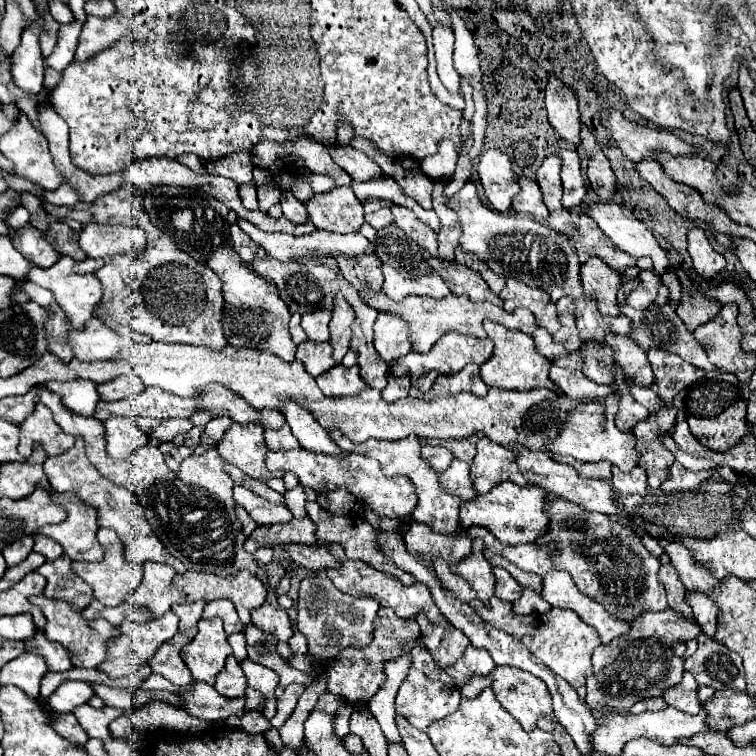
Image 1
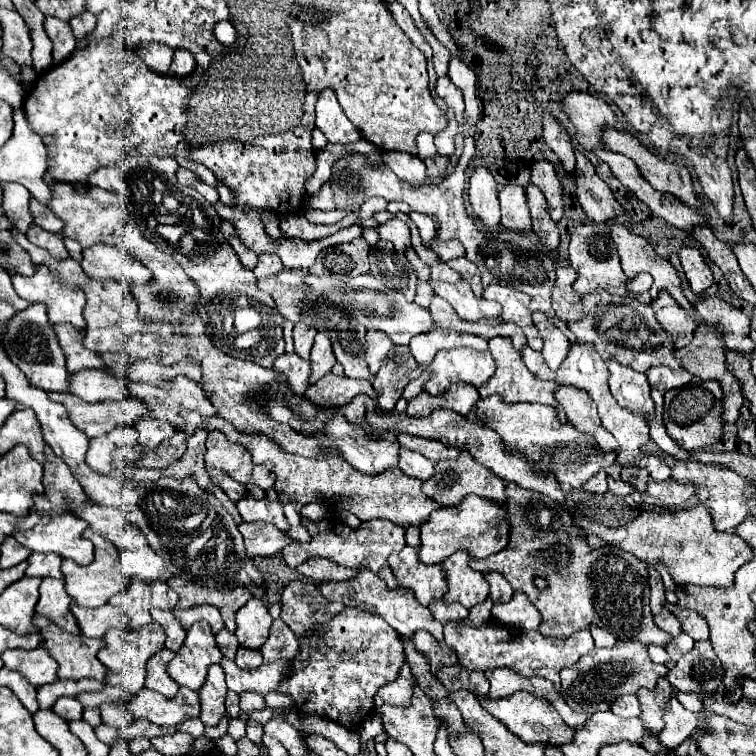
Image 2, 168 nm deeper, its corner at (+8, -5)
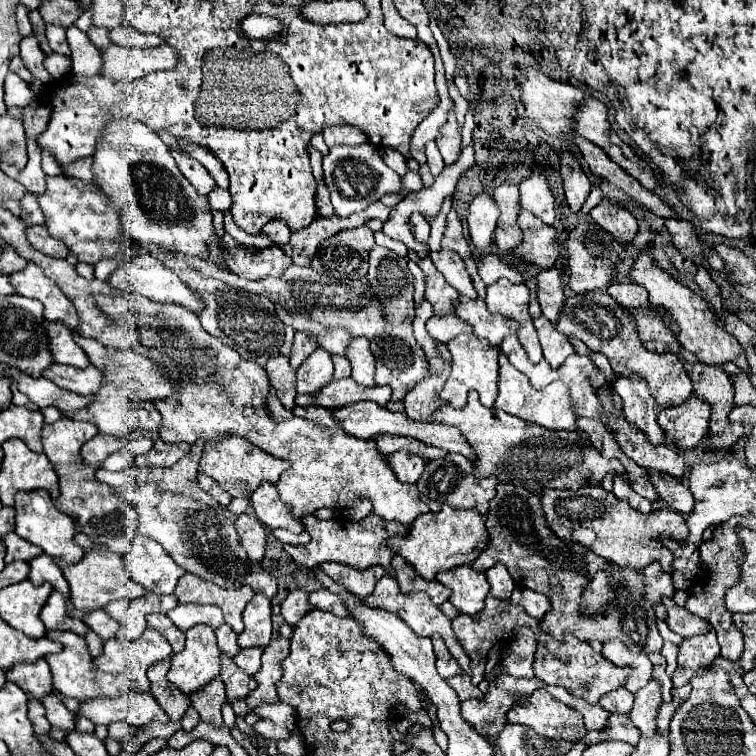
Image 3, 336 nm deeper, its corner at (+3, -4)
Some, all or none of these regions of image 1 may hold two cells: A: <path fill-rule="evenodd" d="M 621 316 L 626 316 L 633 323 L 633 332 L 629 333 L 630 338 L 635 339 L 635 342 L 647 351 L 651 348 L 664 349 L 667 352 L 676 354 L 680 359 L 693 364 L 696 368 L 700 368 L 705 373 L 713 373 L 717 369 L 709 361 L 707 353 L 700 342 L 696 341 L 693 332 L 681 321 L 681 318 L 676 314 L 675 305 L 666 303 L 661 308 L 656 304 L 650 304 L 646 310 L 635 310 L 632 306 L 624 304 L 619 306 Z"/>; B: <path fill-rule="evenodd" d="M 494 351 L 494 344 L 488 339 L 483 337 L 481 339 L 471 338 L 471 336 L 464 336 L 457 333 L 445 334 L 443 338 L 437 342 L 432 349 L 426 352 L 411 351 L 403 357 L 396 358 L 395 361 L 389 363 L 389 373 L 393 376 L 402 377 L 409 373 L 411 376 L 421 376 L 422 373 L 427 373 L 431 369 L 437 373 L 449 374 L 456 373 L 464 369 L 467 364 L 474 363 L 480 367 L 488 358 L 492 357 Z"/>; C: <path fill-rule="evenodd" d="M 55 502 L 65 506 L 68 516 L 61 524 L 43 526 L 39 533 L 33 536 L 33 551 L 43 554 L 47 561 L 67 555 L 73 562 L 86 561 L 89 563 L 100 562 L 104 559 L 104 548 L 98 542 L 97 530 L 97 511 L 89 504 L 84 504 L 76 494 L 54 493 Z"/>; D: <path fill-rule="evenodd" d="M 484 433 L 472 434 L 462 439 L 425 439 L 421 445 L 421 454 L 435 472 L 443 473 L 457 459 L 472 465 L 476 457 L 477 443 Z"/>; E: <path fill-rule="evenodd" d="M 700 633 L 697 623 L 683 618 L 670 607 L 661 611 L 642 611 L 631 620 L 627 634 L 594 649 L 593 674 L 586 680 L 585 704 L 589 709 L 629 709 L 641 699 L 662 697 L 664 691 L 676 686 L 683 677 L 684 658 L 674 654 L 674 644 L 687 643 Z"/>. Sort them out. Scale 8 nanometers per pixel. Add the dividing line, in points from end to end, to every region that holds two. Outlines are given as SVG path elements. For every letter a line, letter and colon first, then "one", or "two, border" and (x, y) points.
A: one
B: one
C: two, border (39, 533), (41, 532), (54, 539), (61, 546), (65, 554)
D: two, border (423, 442), (429, 442), (432, 445), (443, 445), (451, 451), (455, 458)
E: one

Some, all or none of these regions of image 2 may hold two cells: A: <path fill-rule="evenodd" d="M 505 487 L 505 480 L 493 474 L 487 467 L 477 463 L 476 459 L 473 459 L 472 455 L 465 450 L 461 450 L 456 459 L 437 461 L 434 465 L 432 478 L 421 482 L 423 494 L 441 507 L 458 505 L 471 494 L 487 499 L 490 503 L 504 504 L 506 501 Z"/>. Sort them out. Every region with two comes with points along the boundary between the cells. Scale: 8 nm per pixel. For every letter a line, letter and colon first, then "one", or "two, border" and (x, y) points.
A: one

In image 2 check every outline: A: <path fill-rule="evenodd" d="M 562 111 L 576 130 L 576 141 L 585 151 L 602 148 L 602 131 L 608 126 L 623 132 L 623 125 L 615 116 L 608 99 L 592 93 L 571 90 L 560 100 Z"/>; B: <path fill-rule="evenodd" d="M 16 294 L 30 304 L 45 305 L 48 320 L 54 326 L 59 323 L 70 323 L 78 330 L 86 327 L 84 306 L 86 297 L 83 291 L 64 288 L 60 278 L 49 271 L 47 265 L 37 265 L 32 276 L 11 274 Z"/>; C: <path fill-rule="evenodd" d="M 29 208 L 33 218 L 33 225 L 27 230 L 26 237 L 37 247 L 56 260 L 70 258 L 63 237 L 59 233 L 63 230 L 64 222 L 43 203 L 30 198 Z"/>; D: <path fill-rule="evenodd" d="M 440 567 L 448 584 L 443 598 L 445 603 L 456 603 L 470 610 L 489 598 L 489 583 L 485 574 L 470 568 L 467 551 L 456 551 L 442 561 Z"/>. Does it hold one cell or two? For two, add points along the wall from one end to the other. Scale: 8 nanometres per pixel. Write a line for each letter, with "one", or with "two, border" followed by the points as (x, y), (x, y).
A: one
B: one
C: two, border (33, 224), (38, 224), (46, 230), (58, 234)
D: one

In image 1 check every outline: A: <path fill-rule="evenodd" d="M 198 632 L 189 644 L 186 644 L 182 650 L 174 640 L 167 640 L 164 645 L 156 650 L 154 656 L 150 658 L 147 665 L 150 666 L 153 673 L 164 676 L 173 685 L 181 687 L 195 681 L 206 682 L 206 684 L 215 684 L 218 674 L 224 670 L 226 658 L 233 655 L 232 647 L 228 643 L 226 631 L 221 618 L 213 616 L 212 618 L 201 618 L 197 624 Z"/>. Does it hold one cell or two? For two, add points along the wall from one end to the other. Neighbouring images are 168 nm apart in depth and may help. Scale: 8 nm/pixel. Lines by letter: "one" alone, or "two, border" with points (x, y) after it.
A: two, border (181, 650), (179, 652), (180, 657), (189, 669), (193, 680)

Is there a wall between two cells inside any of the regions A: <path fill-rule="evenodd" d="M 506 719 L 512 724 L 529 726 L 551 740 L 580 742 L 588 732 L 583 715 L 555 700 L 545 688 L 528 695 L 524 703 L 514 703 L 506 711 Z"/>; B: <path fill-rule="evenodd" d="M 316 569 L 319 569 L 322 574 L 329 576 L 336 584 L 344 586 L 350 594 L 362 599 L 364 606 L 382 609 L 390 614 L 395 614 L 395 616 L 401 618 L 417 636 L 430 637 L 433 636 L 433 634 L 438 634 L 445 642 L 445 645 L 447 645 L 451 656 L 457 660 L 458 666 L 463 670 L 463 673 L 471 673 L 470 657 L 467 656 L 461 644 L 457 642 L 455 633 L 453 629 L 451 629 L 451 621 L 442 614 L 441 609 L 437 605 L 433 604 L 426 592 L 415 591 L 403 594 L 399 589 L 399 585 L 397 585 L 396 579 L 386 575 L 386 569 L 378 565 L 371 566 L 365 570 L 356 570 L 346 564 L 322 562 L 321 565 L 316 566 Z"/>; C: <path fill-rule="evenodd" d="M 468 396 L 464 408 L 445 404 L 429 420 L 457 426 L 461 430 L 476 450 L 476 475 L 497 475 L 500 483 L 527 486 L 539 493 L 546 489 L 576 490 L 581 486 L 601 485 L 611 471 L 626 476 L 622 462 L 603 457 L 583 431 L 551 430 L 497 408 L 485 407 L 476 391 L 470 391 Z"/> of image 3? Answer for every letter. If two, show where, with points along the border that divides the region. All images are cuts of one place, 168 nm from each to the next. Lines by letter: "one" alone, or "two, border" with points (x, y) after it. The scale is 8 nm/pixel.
A: one
B: two, border (386, 575), (383, 575), (374, 584), (373, 589), (363, 599)
C: one

